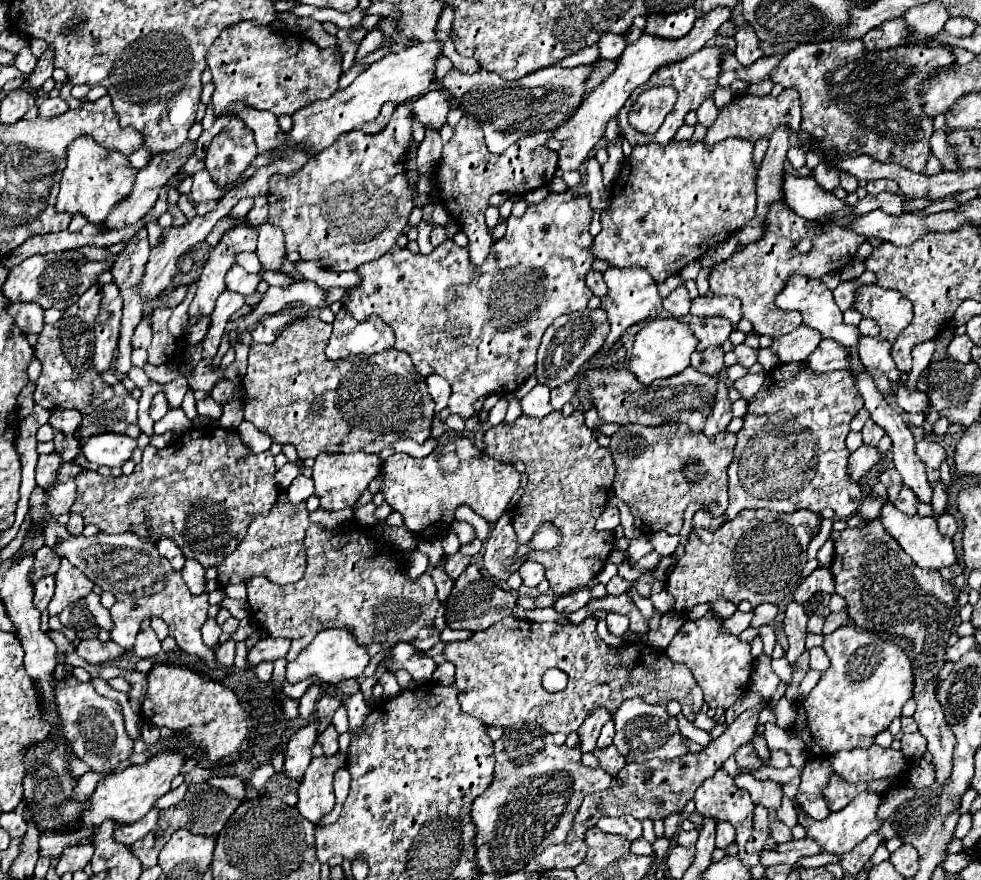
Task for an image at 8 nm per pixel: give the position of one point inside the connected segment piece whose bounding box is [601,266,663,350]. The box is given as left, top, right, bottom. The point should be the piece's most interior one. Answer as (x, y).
(633, 297)

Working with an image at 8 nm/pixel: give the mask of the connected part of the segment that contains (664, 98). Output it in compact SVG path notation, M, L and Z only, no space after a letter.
M649 88L639 94L629 110L629 124L637 132L657 132L665 116L671 112L677 100L677 90L667 88Z

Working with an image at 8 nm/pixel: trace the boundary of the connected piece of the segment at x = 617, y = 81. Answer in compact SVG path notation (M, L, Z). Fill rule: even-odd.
M715 8L711 10L707 16L699 16L695 20L695 26L691 28L691 32L679 40L665 40L665 38L657 38L657 36L649 36L649 34L643 34L637 42L629 44L625 48L625 52L621 54L619 58L619 64L617 64L617 70L613 72L613 76L609 76L607 80L603 80L583 102L581 102L581 108L565 122L561 124L553 138L549 138L547 146L551 150L557 150L559 154L559 170L561 172L569 172L569 170L579 170L579 166L583 164L583 160L587 158L587 154L591 152L591 148L601 140L601 136L605 134L605 126L609 122L611 116L617 116L617 112L623 108L625 100L629 98L629 94L645 84L653 72L657 72L657 68L665 66L665 64L675 64L677 60L685 60L687 56L691 56L693 52L701 50L705 46L707 40L711 40L719 26L723 22L729 20L729 10L727 8Z

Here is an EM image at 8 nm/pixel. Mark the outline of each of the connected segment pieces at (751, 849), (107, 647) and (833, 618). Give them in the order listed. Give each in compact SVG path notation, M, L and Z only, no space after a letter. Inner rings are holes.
M757 804L753 810L753 832L751 832L751 840L745 844L745 850L749 854L755 854L759 850L763 850L765 840L769 838L769 830L767 830L767 808Z
M81 640L75 646L77 656L91 664L103 664L119 658L123 654L123 648L117 646L115 642L99 642L99 640Z
M847 608L841 610L841 612L831 612L827 618L825 618L825 626L823 626L823 634L831 634L833 630L841 628L849 624L849 614L847 614Z

